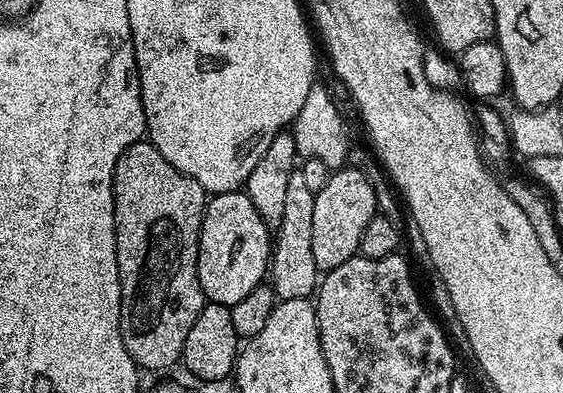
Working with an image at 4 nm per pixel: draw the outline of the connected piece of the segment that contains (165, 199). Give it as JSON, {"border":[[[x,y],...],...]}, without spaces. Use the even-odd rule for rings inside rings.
{"border":[[[138,142],[126,150],[115,166],[113,175],[113,209],[115,242],[121,283],[121,333],[127,354],[138,369],[169,368],[178,363],[195,318],[205,309],[206,298],[199,286],[197,255],[199,234],[207,203],[207,193],[195,178],[175,170],[154,144]]]}

